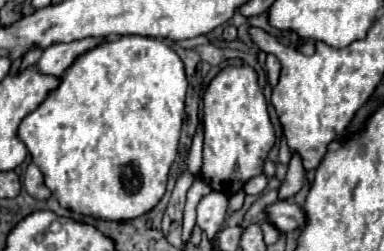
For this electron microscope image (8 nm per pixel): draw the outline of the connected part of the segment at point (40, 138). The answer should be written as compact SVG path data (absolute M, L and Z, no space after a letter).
M124 36L120 40L108 40L90 52L82 54L62 76L62 84L50 92L50 96L32 112L28 114L18 130L20 140L26 144L32 162L42 170L44 174L44 184L52 190L56 200L60 202L62 208L68 208L72 212L100 218L106 222L130 222L142 214L148 214L164 196L166 192L166 182L168 182L168 172L170 166L178 154L178 138L182 132L182 120L184 120L184 100L186 100L186 90L188 90L188 80L184 74L184 64L178 58L178 54L160 42L158 38L146 38L146 36Z

